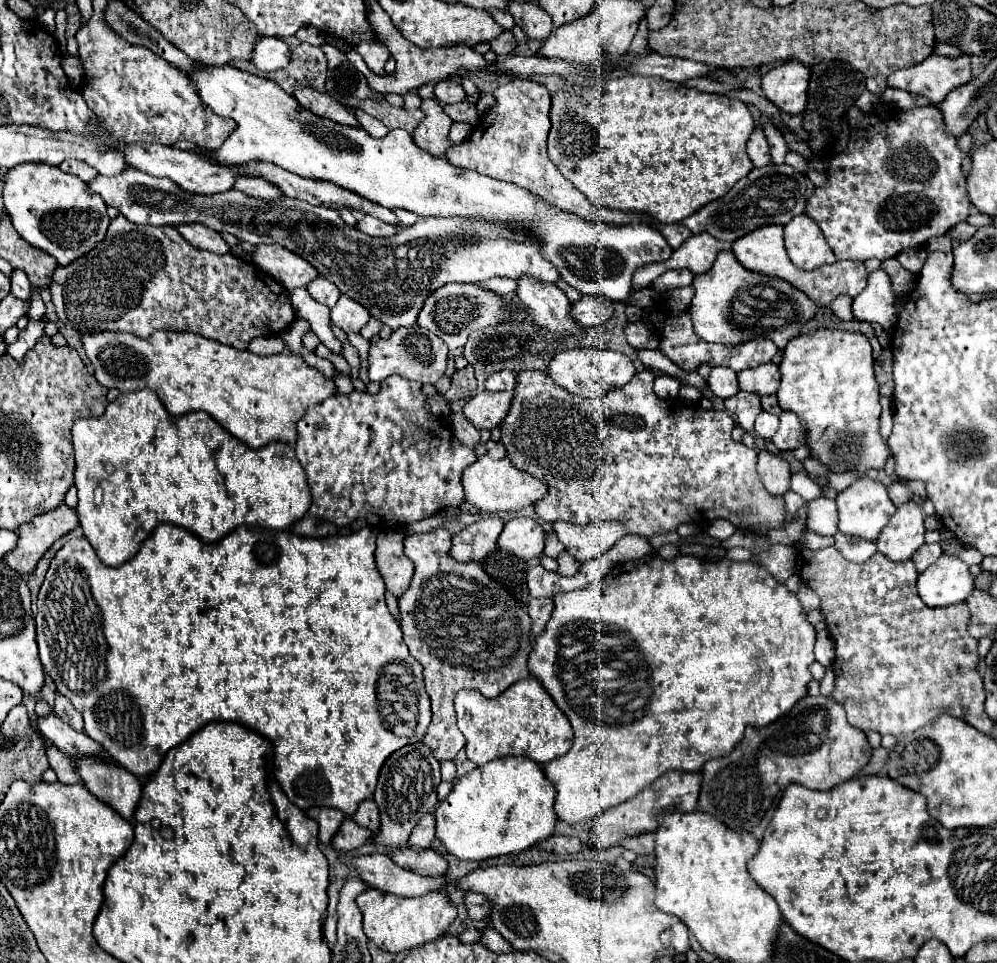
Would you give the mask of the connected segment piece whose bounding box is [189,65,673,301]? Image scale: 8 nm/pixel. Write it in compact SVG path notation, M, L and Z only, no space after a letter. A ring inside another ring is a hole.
M231 65L223 67L205 67L197 73L189 75L193 85L199 89L199 95L207 107L211 107L221 117L233 117L237 121L237 129L233 135L217 149L199 148L203 154L212 157L219 163L237 165L245 161L271 161L291 173L311 177L311 179L323 179L331 183L339 183L341 187L379 203L387 209L407 209L419 217L461 217L461 219L485 219L485 221L501 221L501 223L517 223L523 233L537 239L541 245L541 255L547 257L559 271L559 275L577 291L583 295L605 295L611 301L625 301L627 293L631 293L631 281L633 273L649 263L667 261L673 253L665 237L645 225L645 223L629 223L627 227L617 227L611 223L591 223L575 213L567 213L537 195L531 195L531 191L511 185L507 181L497 181L491 177L485 177L471 169L461 169L451 165L447 159L433 157L431 153L417 147L411 139L411 135L405 129L395 129L383 139L375 139L367 135L363 129L357 127L343 127L339 123L333 123L329 119L317 117L309 111L305 111L295 97L287 95L275 81L257 77L245 71L239 71Z

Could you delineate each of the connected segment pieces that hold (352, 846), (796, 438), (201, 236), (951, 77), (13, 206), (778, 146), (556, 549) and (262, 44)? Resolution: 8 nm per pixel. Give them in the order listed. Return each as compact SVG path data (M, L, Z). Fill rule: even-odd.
M345 817L345 821L341 823L331 847L337 851L355 851L357 847L361 847L367 839L371 839L373 831L367 831L365 827L359 827L351 817Z
M783 411L779 431L777 431L777 435L773 435L771 441L779 451L793 451L793 449L805 445L805 431L801 427L799 417L795 413Z
M179 225L177 227L179 233L195 247L199 249L207 249L211 253L217 253L217 255L223 255L223 253L229 253L231 247L227 245L227 241L221 237L221 233L217 231L211 231L209 227L199 227L199 225Z
M931 53L923 63L899 69L889 75L889 87L899 87L915 95L927 95L933 103L941 103L947 93L967 85L971 81L969 57L961 55L959 59L939 57Z
M27 163L9 169L3 199L17 233L37 249L51 253L59 265L75 261L101 243L111 221L101 195L95 195L79 177L47 163Z
M763 123L763 133L765 133L767 141L769 141L773 163L781 165L781 163L783 163L783 159L785 159L785 153L789 151L789 149L787 149L787 145L785 145L783 135L781 135L781 133L777 131L777 127L775 127L775 125L771 125L771 123Z
M549 531L547 533L547 537L545 537L545 555L551 555L551 557L557 557L561 551L563 551L565 547L559 543L559 539L557 539L557 535L553 533L553 531Z
M259 37L255 41L255 51L251 55L251 63L269 73L269 71L277 71L283 69L289 63L291 51L289 47L279 39L279 37Z

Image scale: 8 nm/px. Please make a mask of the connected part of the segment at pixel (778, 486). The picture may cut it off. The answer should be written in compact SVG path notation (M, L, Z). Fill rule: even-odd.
M759 451L757 471L763 479L765 489L771 495L785 495L785 491L789 489L789 481L791 481L787 459L783 459L781 455L769 453L769 451Z

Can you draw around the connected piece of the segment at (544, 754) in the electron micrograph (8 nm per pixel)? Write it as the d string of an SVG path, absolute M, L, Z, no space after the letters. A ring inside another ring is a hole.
M533 675L513 683L497 699L489 699L481 695L481 691L457 691L455 713L457 727L467 739L467 757L475 765L485 765L487 761L505 755L523 755L543 765L555 757L563 757L573 745L573 729L569 719Z

